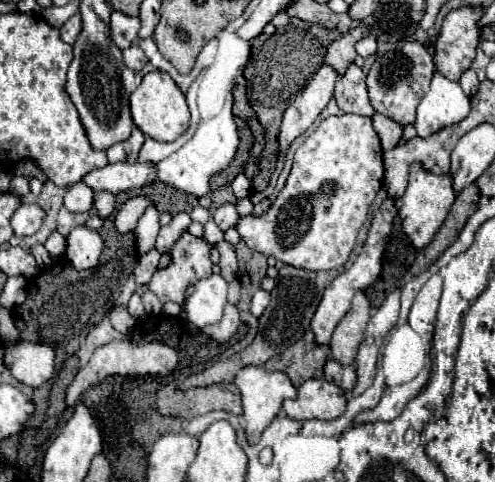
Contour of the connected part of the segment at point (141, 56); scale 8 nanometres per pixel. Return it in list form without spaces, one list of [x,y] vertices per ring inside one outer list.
[[[135,42],[133,46],[129,46],[127,50],[123,50],[123,60],[125,60],[125,66],[131,68],[133,72],[139,72],[139,70],[147,64],[147,56],[145,56],[145,52],[139,48],[137,42]]]

